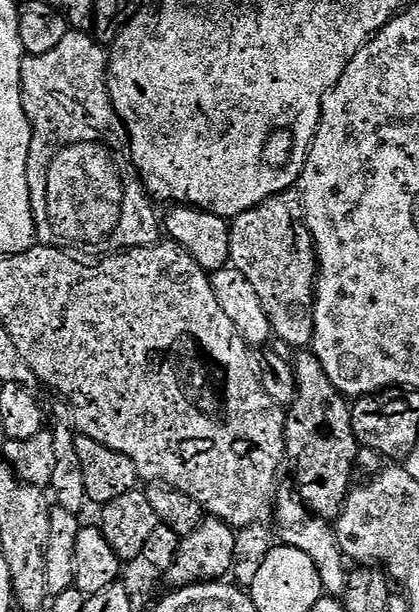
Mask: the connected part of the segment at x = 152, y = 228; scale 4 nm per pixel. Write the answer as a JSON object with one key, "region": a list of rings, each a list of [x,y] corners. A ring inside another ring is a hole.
{"region":[[[69,32],[65,36],[65,40],[61,40],[61,44],[57,44],[57,48],[53,48],[53,52],[45,52],[44,54],[32,54],[30,56],[24,57],[23,63],[21,64],[21,88],[23,89],[23,107],[25,108],[25,116],[31,121],[31,143],[29,144],[29,164],[27,165],[27,179],[29,180],[29,196],[31,197],[31,211],[35,217],[35,232],[36,239],[45,246],[58,246],[60,248],[75,248],[77,244],[87,244],[92,242],[93,245],[97,246],[99,244],[107,243],[110,238],[113,238],[118,249],[131,249],[133,247],[143,247],[143,246],[154,246],[158,241],[160,241],[163,228],[161,225],[161,218],[155,215],[155,210],[151,205],[153,205],[153,199],[150,194],[148,194],[147,189],[143,187],[143,182],[139,178],[139,171],[135,169],[135,164],[117,164],[117,166],[83,166],[83,164],[89,164],[89,158],[87,156],[93,156],[93,152],[87,152],[85,144],[99,144],[101,142],[111,142],[111,138],[123,138],[127,135],[127,129],[125,124],[121,120],[119,113],[113,108],[113,100],[111,99],[111,93],[109,92],[109,84],[107,83],[107,76],[109,73],[109,54],[105,49],[104,43],[96,40],[90,33],[87,32]]]}

